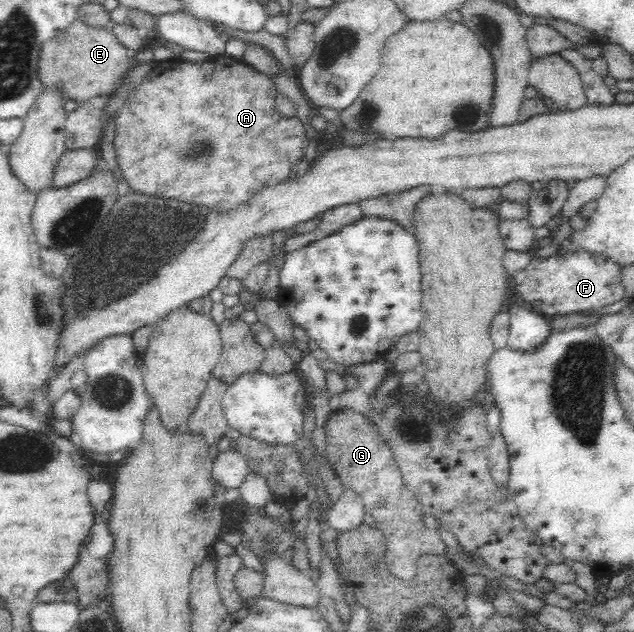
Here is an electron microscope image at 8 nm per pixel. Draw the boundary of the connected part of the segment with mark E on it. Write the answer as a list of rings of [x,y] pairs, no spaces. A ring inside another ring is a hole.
[[[78,19],[58,37],[41,45],[37,76],[45,89],[60,87],[65,100],[87,102],[96,95],[112,95],[123,83],[124,76],[135,64],[135,59],[109,28],[96,29]]]

